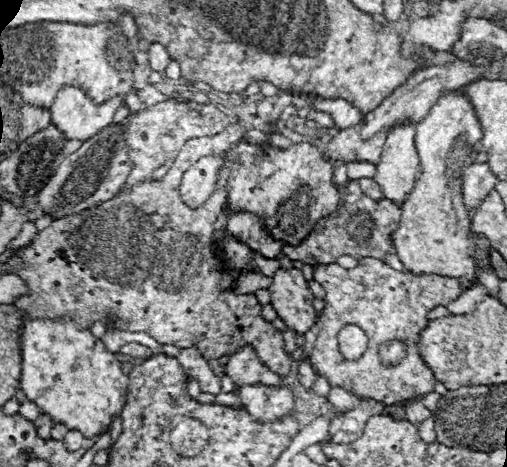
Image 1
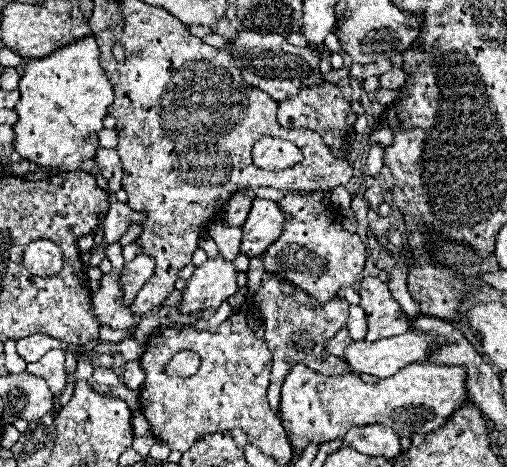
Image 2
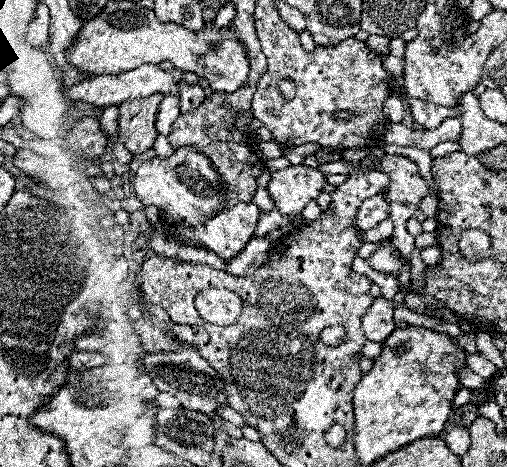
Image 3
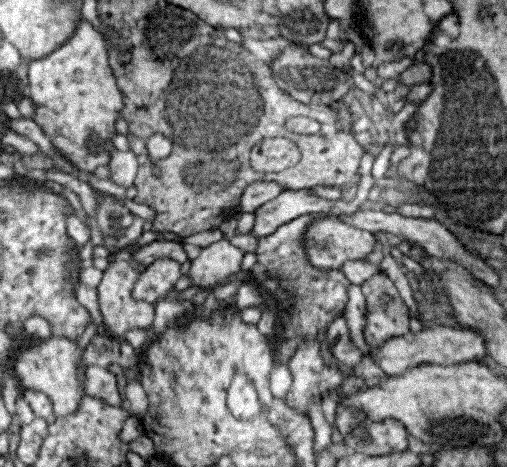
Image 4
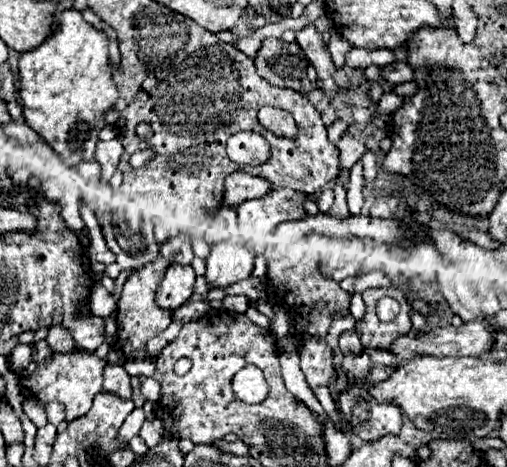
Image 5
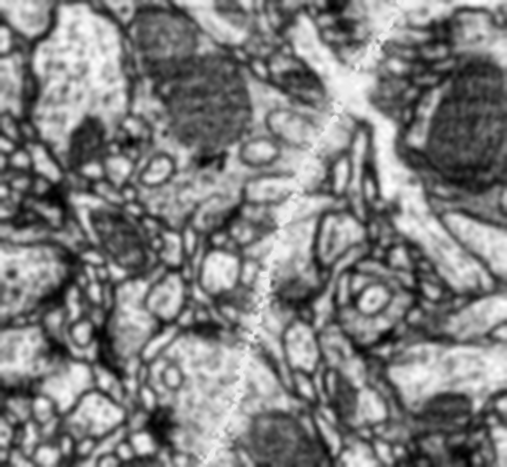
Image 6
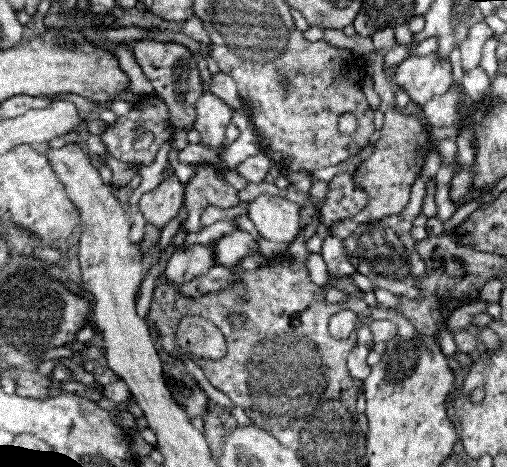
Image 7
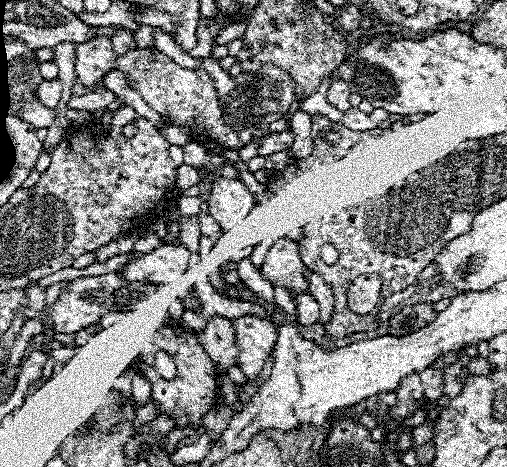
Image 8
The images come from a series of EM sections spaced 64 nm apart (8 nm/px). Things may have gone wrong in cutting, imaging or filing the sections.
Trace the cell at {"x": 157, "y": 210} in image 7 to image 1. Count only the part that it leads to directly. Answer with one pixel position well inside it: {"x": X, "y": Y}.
{"x": 290, "y": 193}

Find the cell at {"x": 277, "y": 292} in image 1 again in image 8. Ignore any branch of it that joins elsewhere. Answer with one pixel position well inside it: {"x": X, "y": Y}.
{"x": 229, "y": 202}

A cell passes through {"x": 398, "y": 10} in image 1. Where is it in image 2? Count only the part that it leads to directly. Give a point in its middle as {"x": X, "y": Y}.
{"x": 503, "y": 281}

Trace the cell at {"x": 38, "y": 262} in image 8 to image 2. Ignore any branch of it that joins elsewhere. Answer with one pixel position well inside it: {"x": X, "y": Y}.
{"x": 230, "y": 392}

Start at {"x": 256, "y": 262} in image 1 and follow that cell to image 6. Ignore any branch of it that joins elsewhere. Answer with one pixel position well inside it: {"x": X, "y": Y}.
{"x": 243, "y": 232}

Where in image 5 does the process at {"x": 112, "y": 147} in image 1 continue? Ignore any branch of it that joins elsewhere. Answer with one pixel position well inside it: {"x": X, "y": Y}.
{"x": 280, "y": 63}

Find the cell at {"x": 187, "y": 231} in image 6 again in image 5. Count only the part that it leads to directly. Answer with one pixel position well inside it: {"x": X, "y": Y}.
{"x": 202, "y": 250}

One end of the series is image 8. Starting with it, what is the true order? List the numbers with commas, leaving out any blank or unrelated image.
8, 7, 6, 5, 4, 3, 2, 1

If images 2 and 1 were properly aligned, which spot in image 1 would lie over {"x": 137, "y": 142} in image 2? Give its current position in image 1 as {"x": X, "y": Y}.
{"x": 130, "y": 312}

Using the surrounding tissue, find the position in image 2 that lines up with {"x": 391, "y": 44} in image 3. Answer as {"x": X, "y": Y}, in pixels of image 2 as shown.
{"x": 146, "y": 447}

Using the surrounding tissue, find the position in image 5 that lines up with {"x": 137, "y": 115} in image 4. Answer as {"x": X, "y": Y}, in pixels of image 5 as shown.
{"x": 123, "y": 110}

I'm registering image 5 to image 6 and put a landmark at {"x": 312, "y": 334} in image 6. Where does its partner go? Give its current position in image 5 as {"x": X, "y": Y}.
{"x": 330, "y": 337}

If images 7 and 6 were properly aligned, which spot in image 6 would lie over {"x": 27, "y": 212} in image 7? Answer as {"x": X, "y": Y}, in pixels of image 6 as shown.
{"x": 492, "y": 223}

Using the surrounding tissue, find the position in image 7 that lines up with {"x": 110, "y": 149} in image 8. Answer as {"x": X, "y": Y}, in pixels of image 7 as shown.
{"x": 331, "y": 106}

